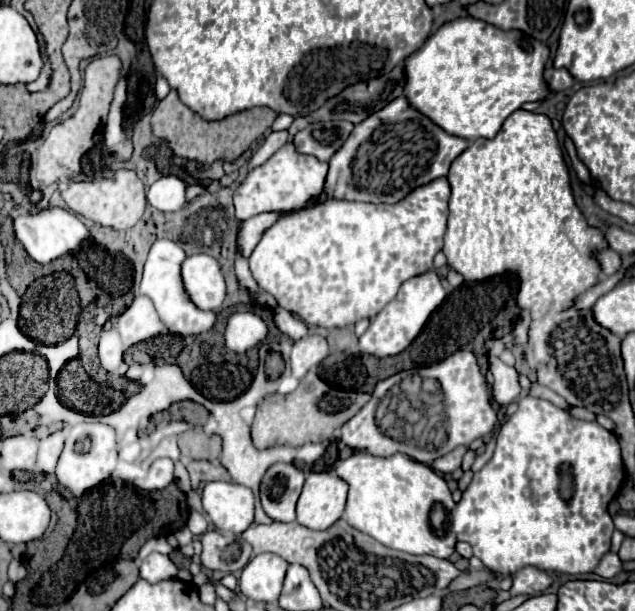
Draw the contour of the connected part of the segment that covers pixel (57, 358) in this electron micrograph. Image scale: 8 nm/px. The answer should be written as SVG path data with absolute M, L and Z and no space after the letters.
M71 335L67 341L57 343L57 345L35 345L33 347L35 353L43 355L47 359L49 365L49 381L55 383L55 377L59 373L59 369L69 361L75 359L79 349L77 349L77 335Z

